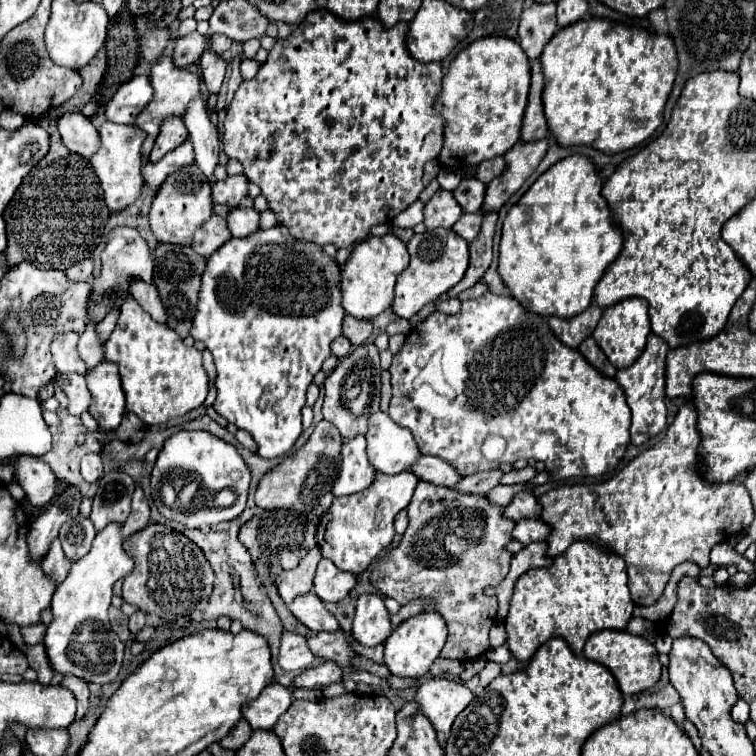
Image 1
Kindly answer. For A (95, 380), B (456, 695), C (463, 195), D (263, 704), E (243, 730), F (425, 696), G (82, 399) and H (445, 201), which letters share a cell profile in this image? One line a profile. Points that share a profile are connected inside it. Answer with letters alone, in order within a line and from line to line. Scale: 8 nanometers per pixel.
A
B F
C
D
E
G
H

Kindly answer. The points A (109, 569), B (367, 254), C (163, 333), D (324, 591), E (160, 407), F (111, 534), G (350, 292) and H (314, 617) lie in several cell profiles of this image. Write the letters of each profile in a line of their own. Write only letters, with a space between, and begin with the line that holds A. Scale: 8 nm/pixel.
A F
B G
C E
D
H

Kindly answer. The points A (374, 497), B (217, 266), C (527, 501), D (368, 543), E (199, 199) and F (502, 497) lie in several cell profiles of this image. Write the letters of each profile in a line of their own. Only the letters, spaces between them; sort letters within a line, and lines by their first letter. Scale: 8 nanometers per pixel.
A D
B
C
E
F

